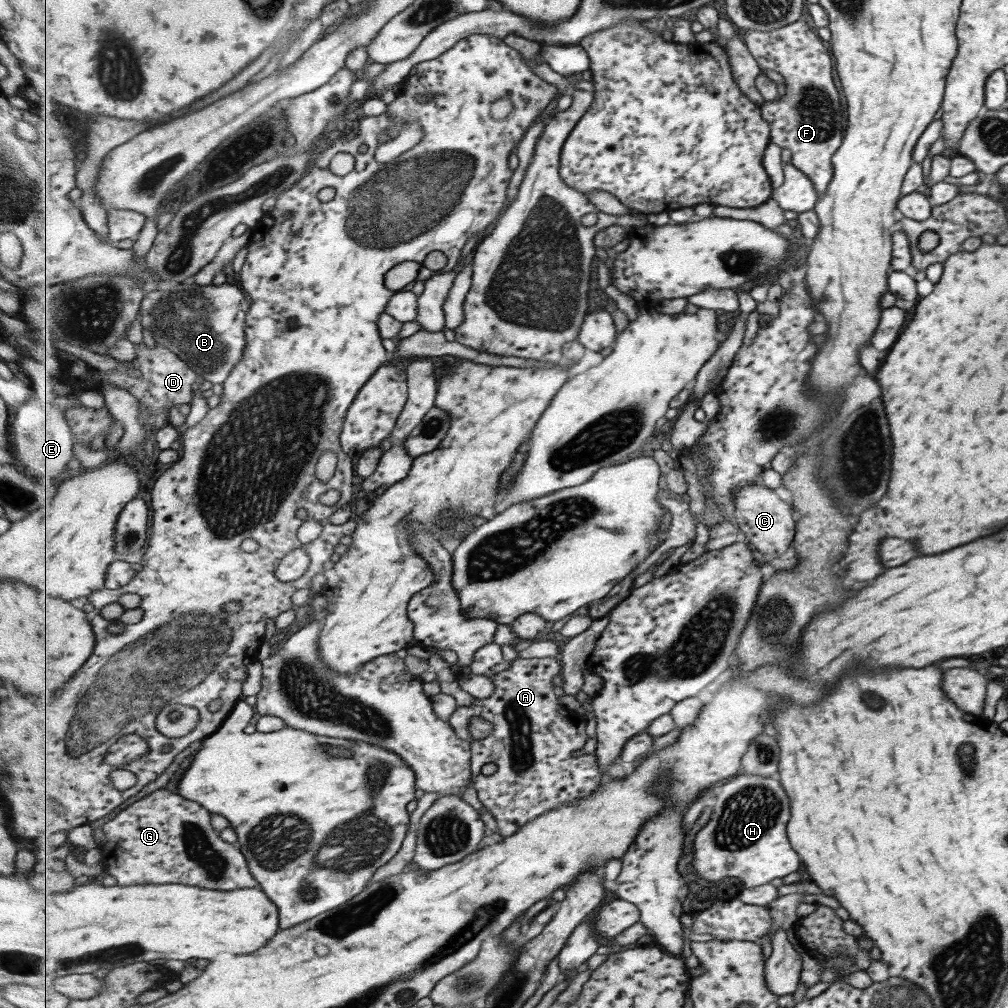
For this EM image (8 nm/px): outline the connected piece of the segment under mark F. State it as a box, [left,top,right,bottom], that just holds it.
[745,19,843,197]

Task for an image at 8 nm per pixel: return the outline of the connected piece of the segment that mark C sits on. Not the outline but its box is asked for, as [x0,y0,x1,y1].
[733,481,797,558]

